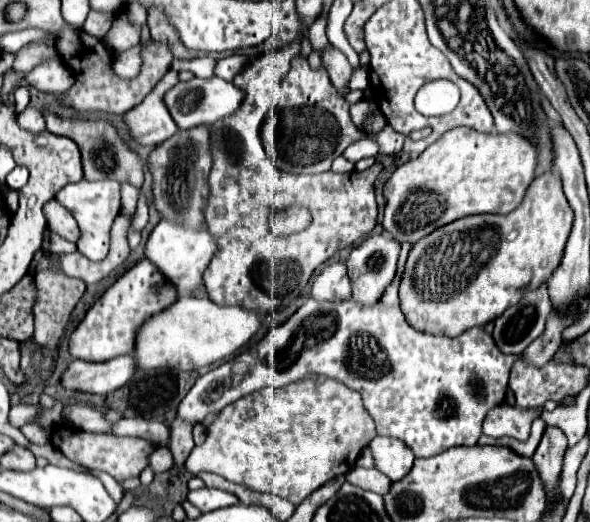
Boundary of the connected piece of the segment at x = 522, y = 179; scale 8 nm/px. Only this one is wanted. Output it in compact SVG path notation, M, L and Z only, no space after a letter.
M455 128L443 134L437 142L433 142L421 156L401 164L387 180L387 190L383 186L385 212L383 212L383 228L397 240L415 244L417 238L427 236L427 232L441 228L457 218L471 214L507 214L515 210L531 180L535 178L535 148L523 136L509 134L479 134L471 128Z

